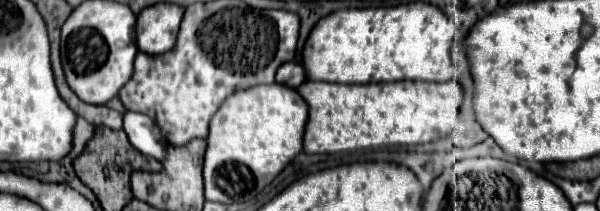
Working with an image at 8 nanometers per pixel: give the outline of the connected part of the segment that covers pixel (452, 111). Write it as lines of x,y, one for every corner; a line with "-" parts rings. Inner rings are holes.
303,82
297,92
309,104
309,122
303,136
307,154
335,154
381,146
415,146
449,136
461,114
463,86
459,82
381,82
331,84

